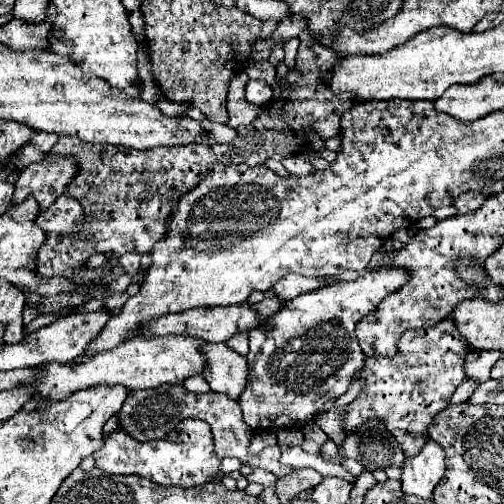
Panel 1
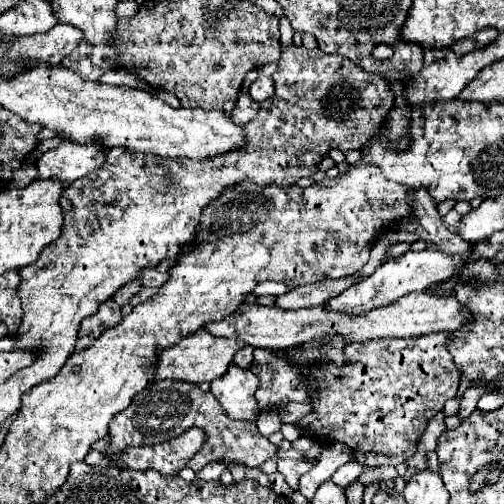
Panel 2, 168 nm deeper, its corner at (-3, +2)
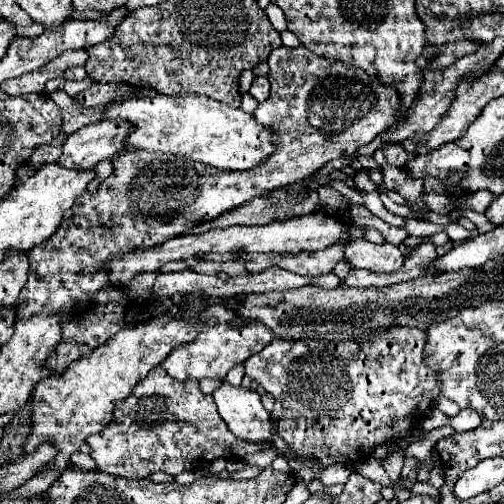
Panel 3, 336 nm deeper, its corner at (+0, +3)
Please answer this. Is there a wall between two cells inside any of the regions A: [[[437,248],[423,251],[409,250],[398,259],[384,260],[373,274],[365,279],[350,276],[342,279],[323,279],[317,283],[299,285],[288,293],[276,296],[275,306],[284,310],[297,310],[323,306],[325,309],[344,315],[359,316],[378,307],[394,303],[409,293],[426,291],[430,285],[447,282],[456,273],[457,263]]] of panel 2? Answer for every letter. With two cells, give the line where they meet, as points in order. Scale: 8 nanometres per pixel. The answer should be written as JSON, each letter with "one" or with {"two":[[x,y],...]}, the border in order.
{"A":{"two":[[357,279],[353,284],[332,295],[323,305]]}}

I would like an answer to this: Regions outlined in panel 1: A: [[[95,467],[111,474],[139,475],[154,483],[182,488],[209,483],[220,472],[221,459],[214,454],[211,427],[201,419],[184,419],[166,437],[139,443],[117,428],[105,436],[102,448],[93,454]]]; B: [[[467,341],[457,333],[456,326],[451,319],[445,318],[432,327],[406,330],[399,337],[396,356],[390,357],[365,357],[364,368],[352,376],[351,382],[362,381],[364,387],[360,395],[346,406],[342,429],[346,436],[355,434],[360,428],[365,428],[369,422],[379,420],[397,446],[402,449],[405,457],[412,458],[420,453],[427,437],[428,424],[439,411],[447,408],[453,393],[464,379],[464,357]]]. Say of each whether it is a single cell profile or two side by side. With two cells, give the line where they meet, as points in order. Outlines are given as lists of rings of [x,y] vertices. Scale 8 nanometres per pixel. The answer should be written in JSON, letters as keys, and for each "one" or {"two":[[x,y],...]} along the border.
{"A":"one","B":"one"}

